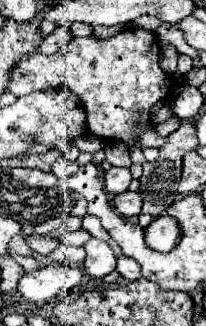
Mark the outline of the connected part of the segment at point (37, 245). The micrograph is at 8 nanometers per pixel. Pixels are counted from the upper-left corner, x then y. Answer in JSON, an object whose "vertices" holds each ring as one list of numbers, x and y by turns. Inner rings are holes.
{"vertices":[[32,235,32,239,28,241,28,245,34,249,34,251,38,251,38,253,42,253,42,255,48,255,48,253,52,253,58,245,60,245,60,239,52,239,52,241,46,241,46,239,40,239,38,235]]}

